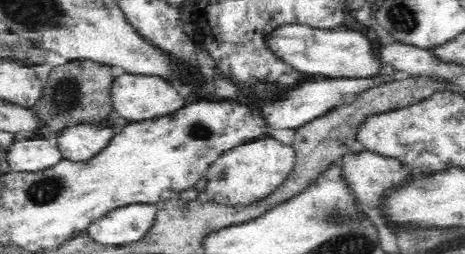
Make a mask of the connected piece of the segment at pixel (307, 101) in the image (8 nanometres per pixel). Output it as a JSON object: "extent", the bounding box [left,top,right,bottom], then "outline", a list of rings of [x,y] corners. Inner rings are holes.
{"extent":[259,78,381,131],"outline":[[[327,78],[322,82],[306,81],[304,83],[302,81],[302,83],[298,83],[298,87],[292,93],[286,94],[281,102],[274,102],[261,107],[259,115],[262,122],[266,124],[266,129],[276,129],[276,131],[278,129],[296,129],[318,117],[318,115],[336,108],[345,101],[344,97],[355,96],[359,91],[361,92],[378,83],[381,81],[344,78]]]}

